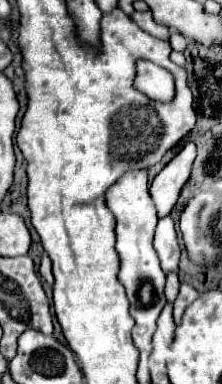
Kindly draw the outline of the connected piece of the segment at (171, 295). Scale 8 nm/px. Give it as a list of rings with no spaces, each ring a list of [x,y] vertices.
[[[170,273],[170,275],[166,277],[166,301],[168,301],[168,303],[174,303],[178,291],[180,291],[178,275],[176,275],[176,273]]]

